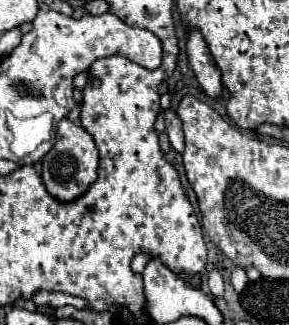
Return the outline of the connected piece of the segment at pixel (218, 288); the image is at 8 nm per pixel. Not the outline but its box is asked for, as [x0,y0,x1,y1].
[208,271,224,298]

